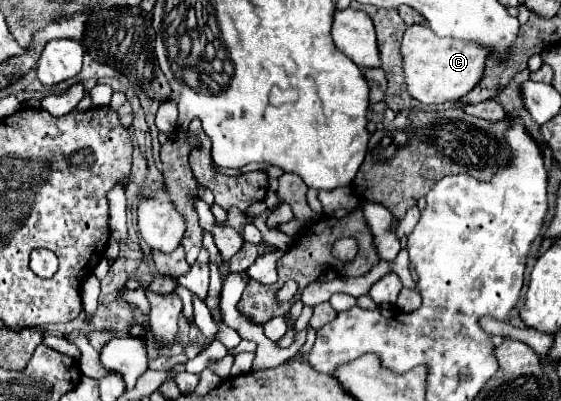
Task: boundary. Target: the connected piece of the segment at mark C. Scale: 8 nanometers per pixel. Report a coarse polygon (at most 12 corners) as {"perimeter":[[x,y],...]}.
{"perimeter":[[411,25],[407,91],[433,105],[483,79],[489,49]]}

